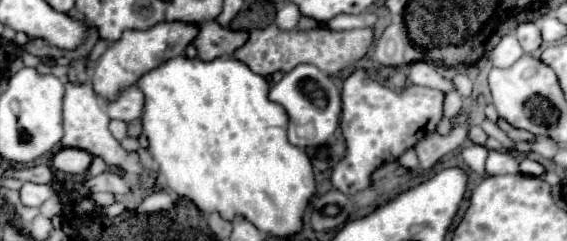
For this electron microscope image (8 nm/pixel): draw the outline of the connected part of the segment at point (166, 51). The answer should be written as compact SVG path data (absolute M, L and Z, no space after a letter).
M161 21L151 29L129 29L121 35L121 39L113 41L111 47L99 57L93 73L93 89L101 99L115 99L119 91L127 85L133 85L139 75L151 71L159 63L165 63L167 59L181 55L189 43L199 33L199 23L185 23L185 21Z

